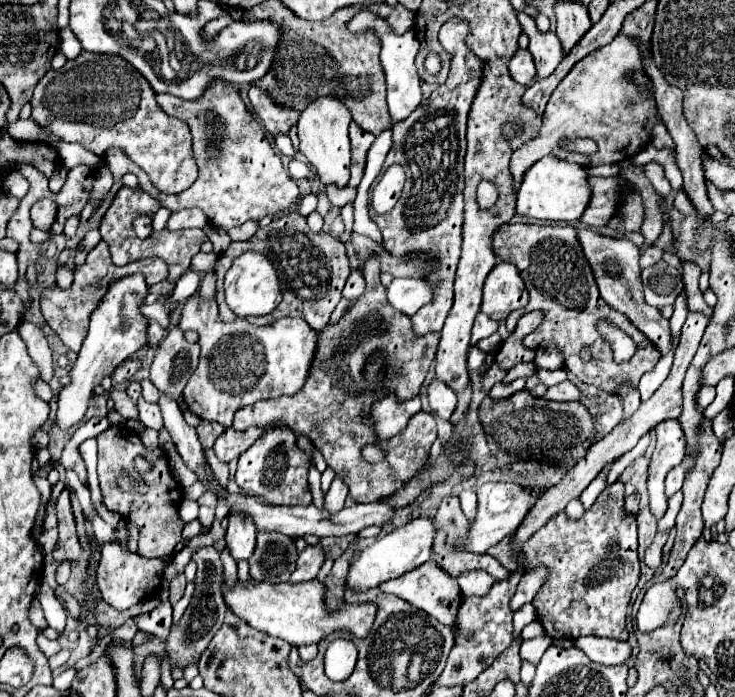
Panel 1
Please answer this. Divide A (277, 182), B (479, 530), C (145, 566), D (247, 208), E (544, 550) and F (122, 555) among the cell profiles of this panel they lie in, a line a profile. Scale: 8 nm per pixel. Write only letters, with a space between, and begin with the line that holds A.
A D
B
C F
E

